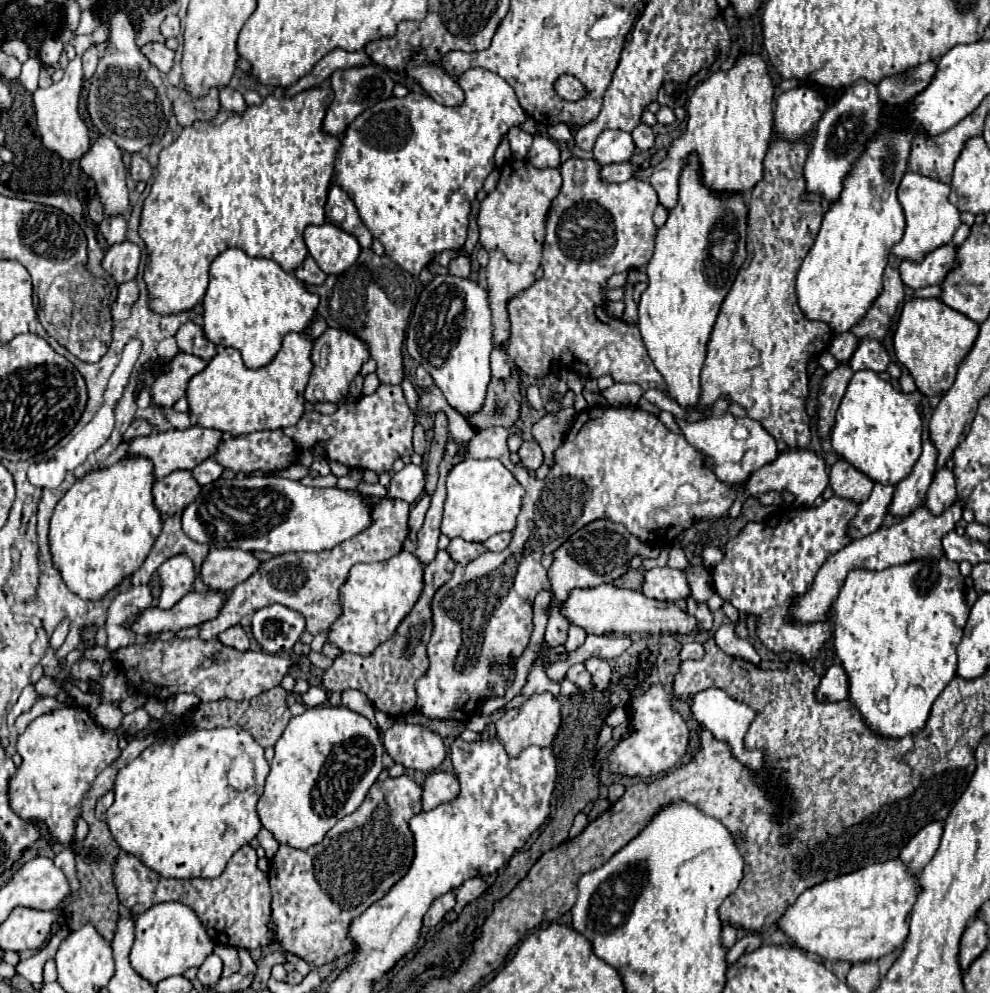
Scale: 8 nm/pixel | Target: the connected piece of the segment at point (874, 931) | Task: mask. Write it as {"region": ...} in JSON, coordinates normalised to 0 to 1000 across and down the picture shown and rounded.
{"region":[[[893,867],[883,869],[873,875],[861,877],[857,881],[842,883],[838,887],[830,887],[818,895],[814,895],[804,909],[792,919],[792,923],[786,927],[786,934],[802,946],[802,950],[816,960],[828,962],[832,966],[851,966],[851,968],[879,968],[889,966],[891,962],[901,960],[903,956],[911,954],[917,944],[917,921],[925,909],[925,903],[929,899],[927,883],[919,879],[919,875],[909,867]]]}

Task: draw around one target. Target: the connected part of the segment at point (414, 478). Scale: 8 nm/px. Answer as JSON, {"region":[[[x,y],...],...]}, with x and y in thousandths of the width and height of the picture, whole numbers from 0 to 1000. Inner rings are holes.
{"region":[[[412,466],[406,474],[396,478],[394,490],[390,492],[390,503],[406,503],[412,509],[418,509],[422,501],[428,496],[428,474]]]}

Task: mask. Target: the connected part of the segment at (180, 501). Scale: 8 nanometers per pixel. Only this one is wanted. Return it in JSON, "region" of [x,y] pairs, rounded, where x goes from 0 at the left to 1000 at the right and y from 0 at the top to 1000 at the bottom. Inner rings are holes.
{"region":[[[176,474],[170,480],[156,486],[156,509],[164,519],[184,517],[194,505],[198,505],[202,488],[192,474]]]}

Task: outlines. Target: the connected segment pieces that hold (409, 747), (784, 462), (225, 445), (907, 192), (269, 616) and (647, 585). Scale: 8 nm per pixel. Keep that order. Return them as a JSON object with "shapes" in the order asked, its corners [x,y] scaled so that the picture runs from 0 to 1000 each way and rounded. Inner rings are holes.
{"shapes":[[[[398,726],[398,730],[388,738],[388,754],[400,768],[428,778],[440,774],[451,762],[451,754],[442,738],[426,730],[404,726]]],[[[816,452],[796,453],[787,456],[784,464],[770,470],[768,474],[764,474],[754,490],[752,490],[752,498],[762,498],[768,494],[768,496],[774,496],[774,494],[798,494],[806,509],[812,509],[812,511],[818,511],[822,507],[824,501],[828,501],[832,496],[832,492],[837,488],[837,477],[834,474],[834,468],[830,464],[830,460],[826,460],[822,454]]],[[[277,432],[277,434],[261,434],[261,436],[253,436],[253,438],[242,438],[242,440],[228,440],[216,462],[228,470],[228,472],[234,472],[236,476],[257,476],[257,474],[267,474],[267,476],[273,476],[273,474],[281,474],[281,472],[289,472],[293,470],[297,464],[299,464],[299,458],[301,458],[301,452],[297,448],[297,444],[293,440],[289,440],[285,436],[285,432]]],[[[917,172],[907,188],[907,202],[913,210],[915,219],[915,233],[909,245],[901,249],[901,255],[907,261],[921,261],[923,265],[931,263],[939,253],[962,245],[962,239],[966,231],[970,229],[970,215],[968,210],[958,202],[960,186],[952,182],[943,182],[939,178],[933,178],[929,174]]],[[[273,609],[273,611],[261,613],[255,621],[255,637],[259,646],[265,650],[265,654],[271,658],[293,656],[303,646],[303,639],[307,635],[309,635],[307,619],[287,609]],[[269,625],[275,625],[281,629],[281,635],[275,644],[267,637]]],[[[677,571],[657,573],[653,575],[648,595],[653,597],[653,601],[663,601],[665,605],[675,605],[675,607],[693,603],[697,599],[695,575]]]]}

